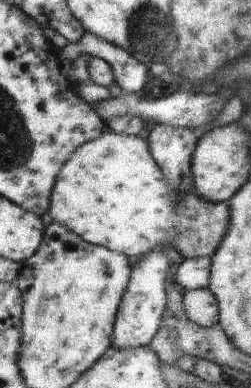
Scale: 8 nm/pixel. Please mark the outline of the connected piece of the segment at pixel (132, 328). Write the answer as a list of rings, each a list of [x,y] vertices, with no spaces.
[[[160,246],[139,259],[133,260],[129,282],[114,322],[111,346],[114,348],[138,348],[151,344],[158,332],[161,319],[168,310],[164,283],[166,283],[166,273],[168,273],[169,267],[166,253]]]

